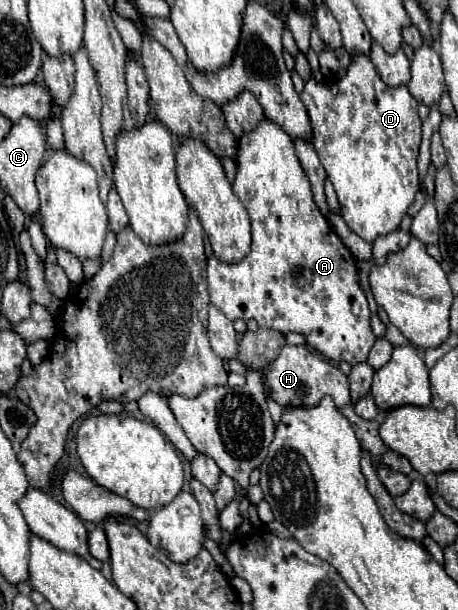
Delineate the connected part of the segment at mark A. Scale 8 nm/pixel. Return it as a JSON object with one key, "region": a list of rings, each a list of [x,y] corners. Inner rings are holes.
{"region":[[[264,118],[252,132],[244,132],[238,138],[236,168],[232,190],[250,214],[251,250],[244,260],[236,264],[222,264],[216,256],[208,260],[206,278],[210,302],[230,320],[254,318],[260,328],[272,328],[282,334],[298,332],[318,354],[326,356],[328,360],[346,360],[350,366],[366,362],[376,336],[370,328],[370,310],[366,292],[360,286],[356,258],[318,210],[310,180],[296,158],[292,138],[278,124]]]}

